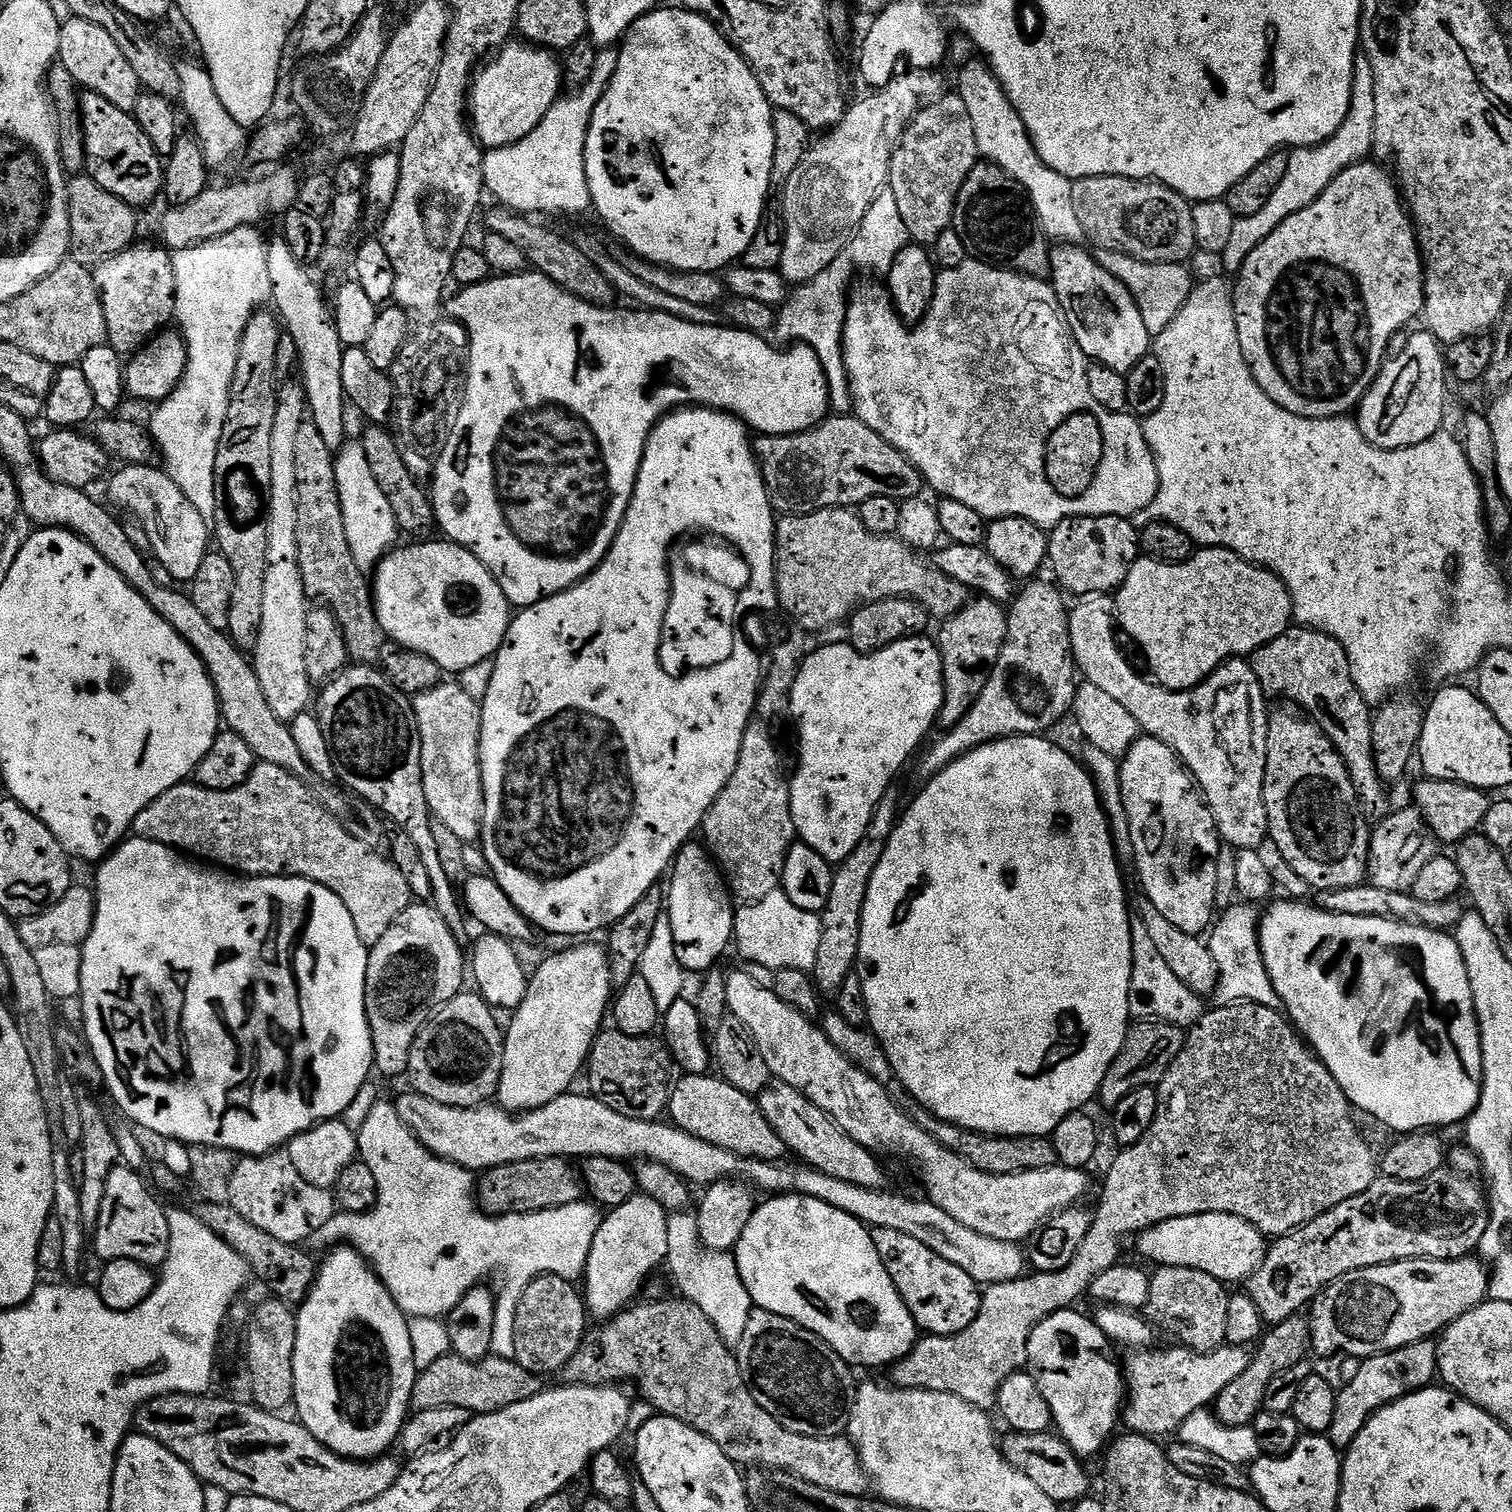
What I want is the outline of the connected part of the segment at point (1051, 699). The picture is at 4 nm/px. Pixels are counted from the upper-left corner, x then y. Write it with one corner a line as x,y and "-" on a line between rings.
1040,579
1025,583
1028,585
1025,588
1023,585
1011,601
1002,654
998,654
998,662
978,702
974,702
962,722
947,729
941,740
933,739
927,745
928,753
919,757
921,760
916,772
921,781
934,779
959,756
965,756
992,740
1047,733
1047,728
1054,727
1064,715
1072,712
1078,687
1078,669
1070,642
1070,608
1064,605
1065,593
1055,583
1047,584

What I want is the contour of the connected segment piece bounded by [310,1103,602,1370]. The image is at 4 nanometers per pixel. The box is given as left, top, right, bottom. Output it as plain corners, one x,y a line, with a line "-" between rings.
391,1103
376,1104
368,1112
368,1117
364,1120
364,1125
358,1128
358,1156
366,1166
370,1166
370,1171
374,1174
377,1183
377,1200
376,1204
369,1209
368,1212
350,1213
341,1211
336,1214
332,1220
326,1222
326,1226
322,1226
317,1233
314,1233
311,1243
317,1244
318,1247
327,1249
329,1246
347,1246
356,1249
361,1256
367,1260
372,1271
376,1273
381,1282
386,1286
388,1293
394,1298
394,1302
404,1311
405,1316
412,1318
408,1322
408,1330
410,1336
410,1346
412,1347
412,1357
416,1363
417,1369
423,1370
430,1367
434,1362
438,1362
438,1358
449,1355
452,1351
450,1346
450,1334
448,1333
447,1323
443,1319
435,1320
435,1316
440,1318
447,1317
449,1312
454,1310
454,1306
458,1306
461,1300
471,1288
483,1285
484,1280
491,1278
495,1272
500,1272
500,1292
495,1293
496,1298
496,1317
494,1318
494,1330
492,1331
492,1352
497,1356
512,1358
515,1354
514,1350
514,1334
515,1334
515,1308
532,1280
538,1279
539,1276
556,1275
558,1278
564,1278
571,1282
576,1282
583,1277
584,1267
590,1258
590,1246
594,1246
594,1234
598,1234
598,1226
602,1219
602,1212
595,1203
581,1202
579,1204
571,1204
570,1206
558,1206
550,1210
542,1210
541,1212
511,1212
505,1216
491,1215
478,1207
477,1197
474,1195
474,1176
468,1169
451,1164
448,1160
442,1160
435,1156
430,1150
426,1150
426,1146
422,1146
422,1142
418,1142
418,1138
404,1125
402,1120
398,1118
395,1107

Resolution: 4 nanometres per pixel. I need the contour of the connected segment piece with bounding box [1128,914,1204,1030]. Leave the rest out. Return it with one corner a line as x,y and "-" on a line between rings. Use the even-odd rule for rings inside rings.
1131,915
1131,992
1129,1017
1136,1022
1170,1023
1186,1030
1197,1023
1204,1013
1201,997
1175,977
1162,954
1151,941
1140,916

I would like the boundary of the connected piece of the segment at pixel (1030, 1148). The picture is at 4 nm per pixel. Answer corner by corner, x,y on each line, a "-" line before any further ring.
917,1111
914,1119
917,1124
929,1132
942,1146
970,1162
978,1170
1005,1176
1019,1172
1041,1172
1047,1168
1057,1167
1056,1151
1051,1139
1046,1136
984,1136
980,1132
968,1132
957,1124
948,1124
939,1120
931,1112

